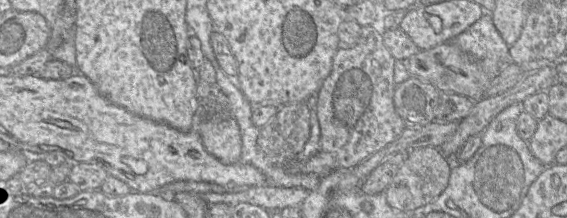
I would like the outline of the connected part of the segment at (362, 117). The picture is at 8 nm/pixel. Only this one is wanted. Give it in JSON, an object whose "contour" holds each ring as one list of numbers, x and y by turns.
{"contour":[[362,26,358,42,350,48,338,48,333,58,332,70,329,76,323,82,321,88,317,92,317,117,320,124,321,138,320,138,320,150,335,154,337,158,337,169,347,169,357,166,359,163,367,159,372,154,381,150,388,144,395,141,404,131,405,124,402,118,397,113,394,106,394,65,396,59,392,56,389,49,386,47,383,41,383,36,372,26]]}

